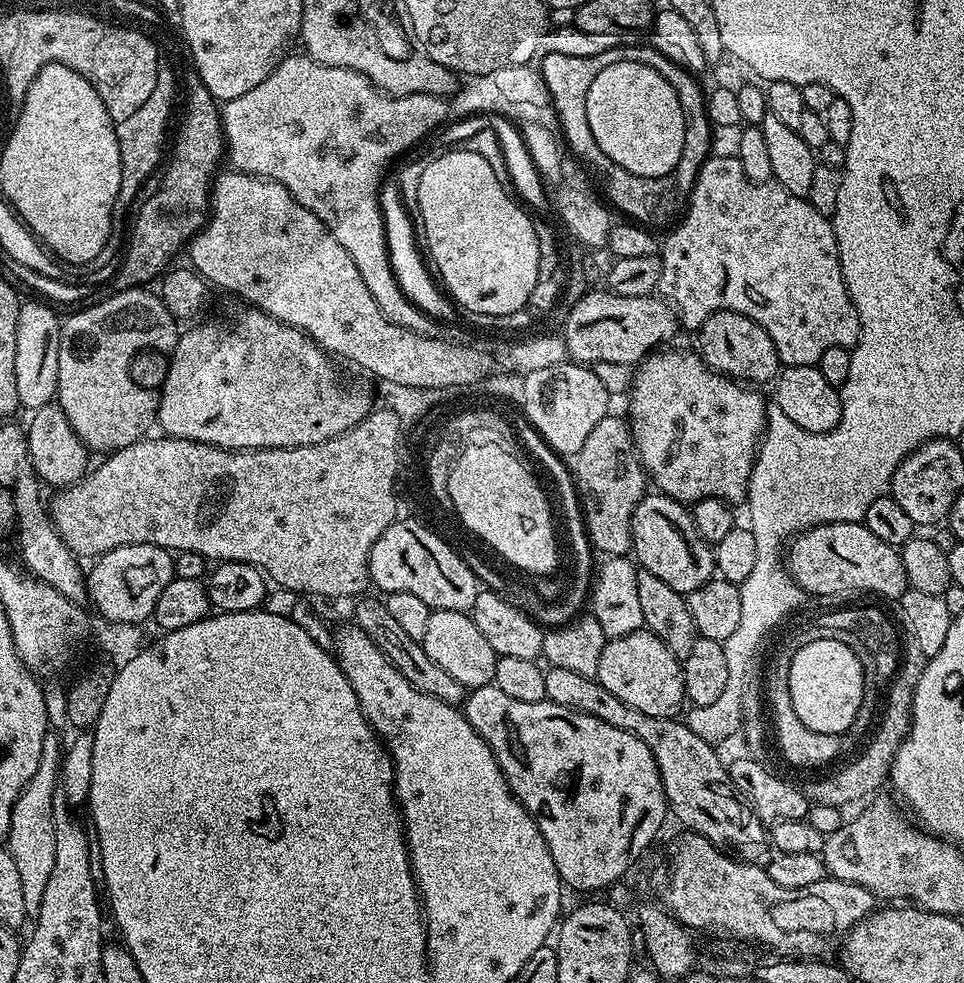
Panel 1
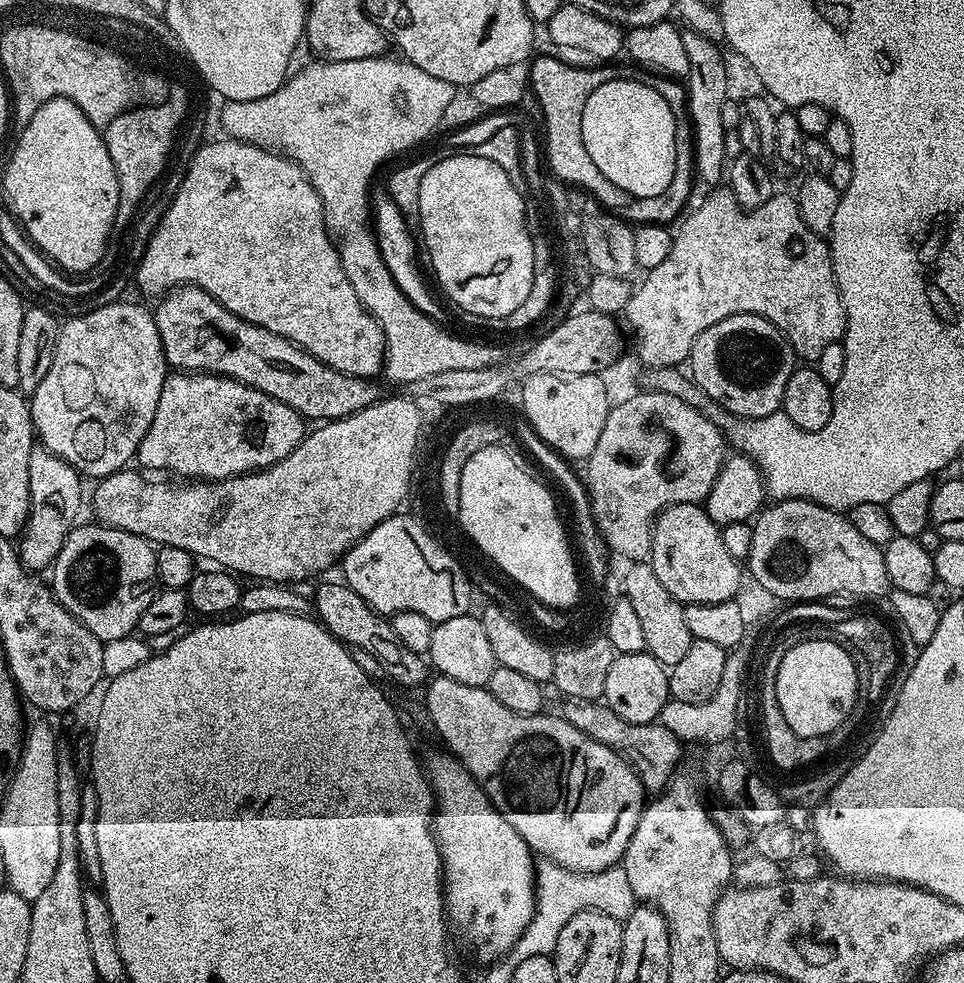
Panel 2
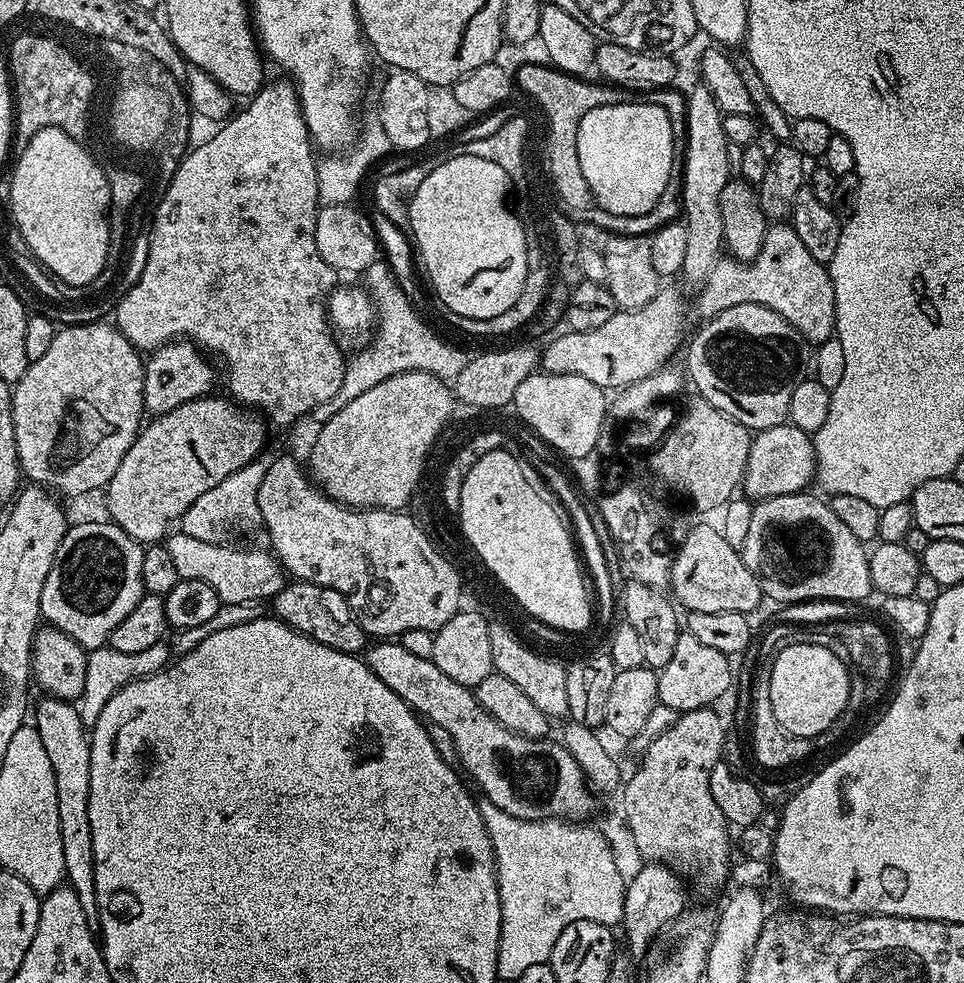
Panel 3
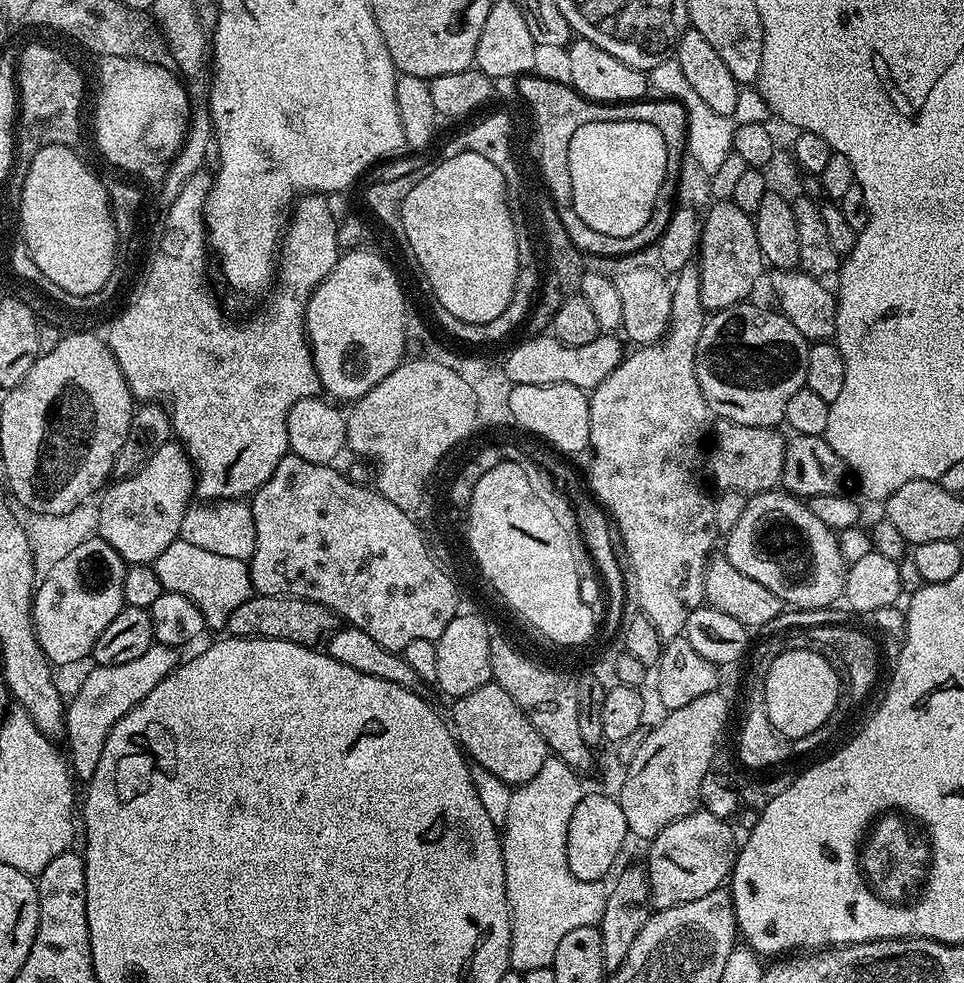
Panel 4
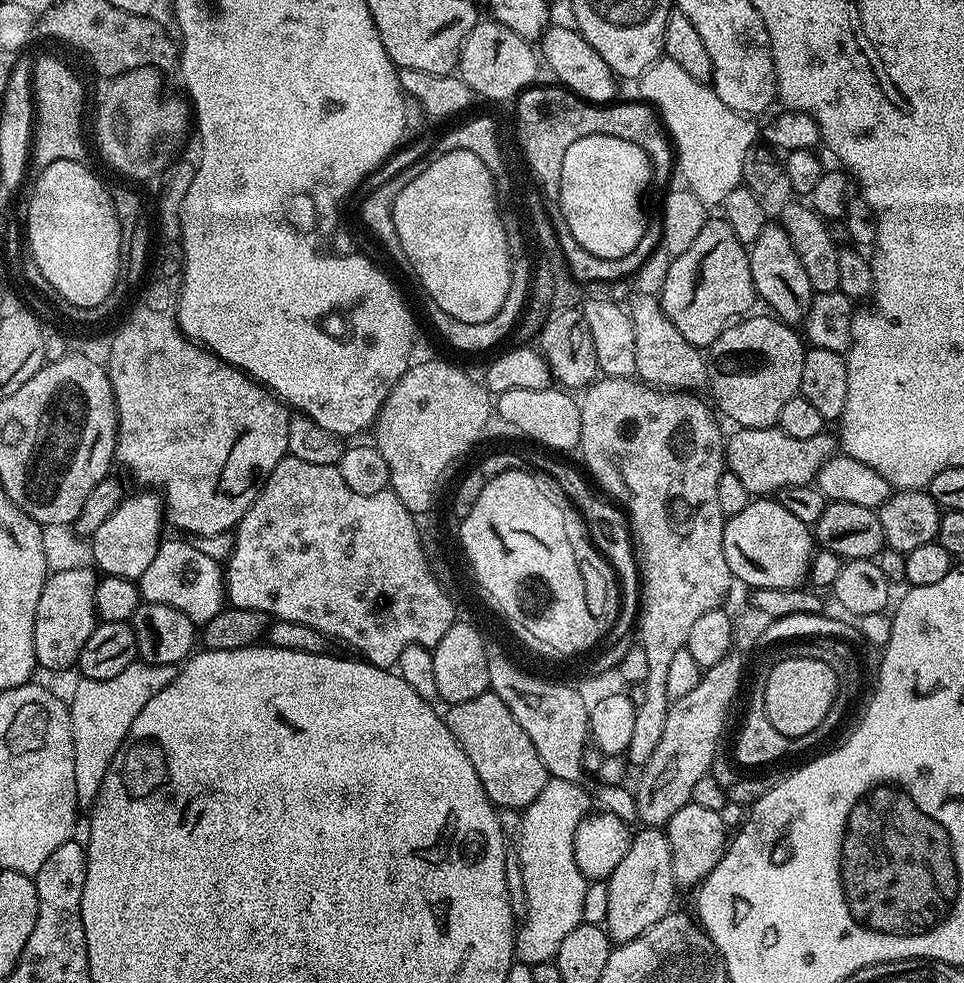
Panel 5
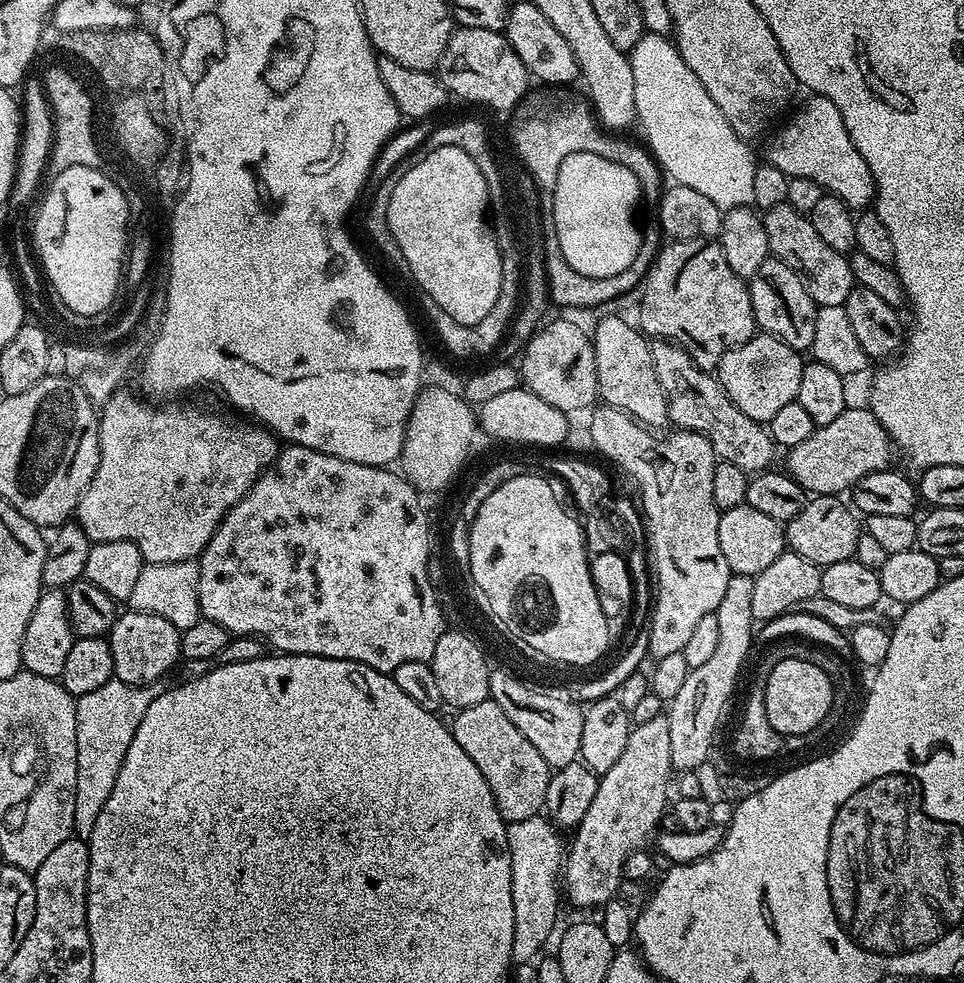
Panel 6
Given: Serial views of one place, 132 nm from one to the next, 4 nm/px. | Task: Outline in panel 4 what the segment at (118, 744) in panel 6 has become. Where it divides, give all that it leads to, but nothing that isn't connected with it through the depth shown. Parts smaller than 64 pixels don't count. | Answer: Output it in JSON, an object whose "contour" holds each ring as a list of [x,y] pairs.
{"contour":[[[152,643],[150,650],[145,650],[131,662],[122,662],[118,666],[89,667],[80,689],[67,701],[64,713],[64,736],[68,740],[66,756],[70,761],[71,771],[75,779],[87,782],[92,779],[94,770],[98,770],[98,762],[102,759],[102,746],[106,746],[106,738],[110,730],[126,713],[138,706],[162,678],[166,678],[182,663],[181,653],[165,644]]]}

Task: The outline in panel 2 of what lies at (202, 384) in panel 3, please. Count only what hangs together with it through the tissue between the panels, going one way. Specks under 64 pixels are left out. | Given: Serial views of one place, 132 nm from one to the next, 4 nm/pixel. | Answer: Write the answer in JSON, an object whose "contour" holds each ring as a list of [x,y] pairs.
{"contour":[[[181,284],[159,297],[157,308],[154,308],[158,338],[162,342],[164,362],[169,369],[177,372],[193,374],[211,374],[213,376],[229,376],[231,380],[242,382],[254,390],[262,390],[262,394],[270,394],[270,398],[278,398],[286,406],[290,406],[305,421],[327,422],[340,420],[343,416],[354,414],[371,404],[385,399],[386,392],[371,379],[362,376],[347,376],[322,363],[309,352],[303,352],[299,346],[286,338],[274,334],[257,324],[246,322],[236,314],[230,314],[226,306],[222,306],[206,290],[196,288],[192,284]]]}

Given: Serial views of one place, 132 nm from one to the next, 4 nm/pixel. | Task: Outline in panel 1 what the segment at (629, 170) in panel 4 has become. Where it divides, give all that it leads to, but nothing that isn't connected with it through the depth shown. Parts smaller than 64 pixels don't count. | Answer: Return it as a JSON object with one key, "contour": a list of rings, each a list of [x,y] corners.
{"contour":[[[619,60],[594,78],[590,86],[590,94],[586,94],[586,119],[590,121],[591,133],[601,154],[622,170],[630,170],[630,174],[641,176],[644,181],[652,182],[659,176],[671,177],[675,173],[682,155],[683,116],[678,94],[658,70],[646,66],[637,60]]]}

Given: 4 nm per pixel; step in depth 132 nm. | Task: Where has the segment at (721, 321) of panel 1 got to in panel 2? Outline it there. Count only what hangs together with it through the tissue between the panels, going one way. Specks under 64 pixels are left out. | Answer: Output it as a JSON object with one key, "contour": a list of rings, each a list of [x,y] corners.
{"contour":[[[734,314],[702,330],[692,347],[691,379],[714,402],[746,420],[766,418],[784,406],[786,382],[798,367],[796,351],[766,318]]]}

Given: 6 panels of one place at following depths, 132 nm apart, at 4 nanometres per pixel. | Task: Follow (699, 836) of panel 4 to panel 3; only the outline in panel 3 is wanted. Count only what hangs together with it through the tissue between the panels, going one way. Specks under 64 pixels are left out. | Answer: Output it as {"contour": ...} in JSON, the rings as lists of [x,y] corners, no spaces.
{"contour":[[[645,863],[632,881],[624,889],[624,919],[622,929],[628,939],[626,951],[633,958],[643,958],[648,953],[648,946],[653,938],[674,918],[686,910],[684,904],[684,884],[679,872],[673,872],[667,864]]]}

